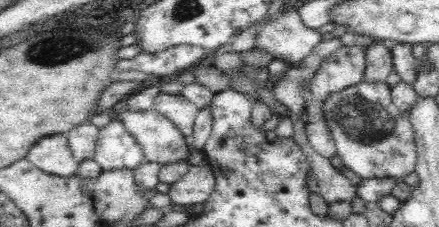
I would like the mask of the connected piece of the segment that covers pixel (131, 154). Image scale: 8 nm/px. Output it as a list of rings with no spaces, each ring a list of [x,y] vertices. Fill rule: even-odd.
[[[119,118],[99,128],[94,160],[102,170],[135,169],[145,162],[141,146]]]

